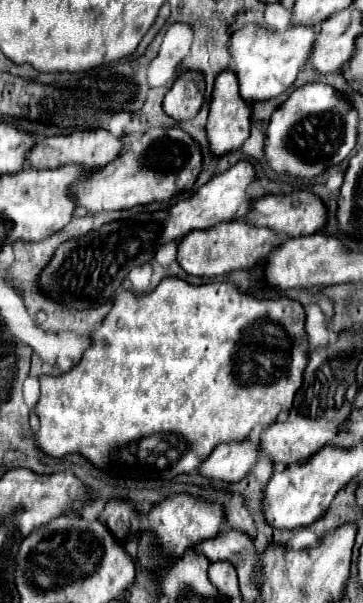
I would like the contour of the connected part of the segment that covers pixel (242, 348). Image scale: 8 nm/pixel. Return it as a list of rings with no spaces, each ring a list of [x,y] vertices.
[[[179,277],[163,279],[155,291],[147,295],[135,295],[123,291],[115,297],[111,313],[105,317],[101,329],[93,333],[93,345],[81,357],[81,363],[69,373],[59,377],[41,377],[41,399],[35,407],[39,417],[39,431],[35,435],[37,447],[53,457],[63,457],[67,453],[81,453],[97,467],[109,469],[121,477],[135,479],[173,479],[181,473],[193,473],[197,467],[213,453],[219,443],[243,441],[249,437],[257,423],[269,425],[275,417],[293,405],[293,395],[301,387],[301,375],[305,373],[305,363],[309,363],[309,341],[305,331],[305,309],[293,299],[257,299],[255,295],[243,291],[231,281],[191,285]]]

